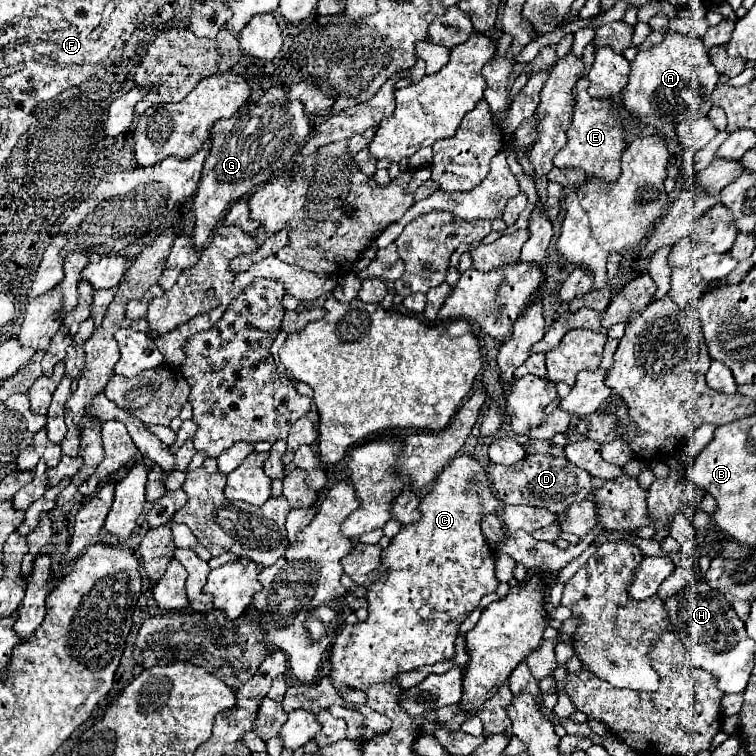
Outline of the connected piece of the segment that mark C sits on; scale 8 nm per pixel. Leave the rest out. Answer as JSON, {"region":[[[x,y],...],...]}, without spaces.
{"region":[[[459,455],[455,457],[435,479],[433,483],[433,489],[423,497],[421,505],[419,505],[419,511],[421,511],[421,519],[413,525],[407,525],[403,527],[393,539],[391,539],[391,545],[387,549],[383,549],[383,555],[381,555],[381,563],[385,565],[385,573],[381,573],[369,587],[367,587],[367,593],[365,593],[365,599],[369,603],[369,617],[365,621],[357,621],[355,625],[345,625],[341,629],[341,633],[337,635],[333,647],[331,647],[331,679],[333,679],[333,685],[339,689],[339,687],[353,687],[353,689],[361,689],[365,691],[369,685],[373,683],[383,683],[383,681],[391,681],[393,677],[401,675],[401,673],[409,673],[409,671],[415,671],[423,665],[435,665],[435,663],[441,663],[441,661],[449,661],[453,659],[455,655],[455,639],[457,639],[457,633],[459,633],[459,625],[461,621],[479,605],[481,597],[495,591],[499,587],[499,581],[495,577],[495,553],[493,549],[487,545],[483,533],[481,533],[481,521],[489,515],[489,513],[497,513],[497,507],[499,507],[499,499],[497,495],[493,495],[491,491],[491,483],[489,483],[489,475],[485,471],[485,467],[471,455]]]}

